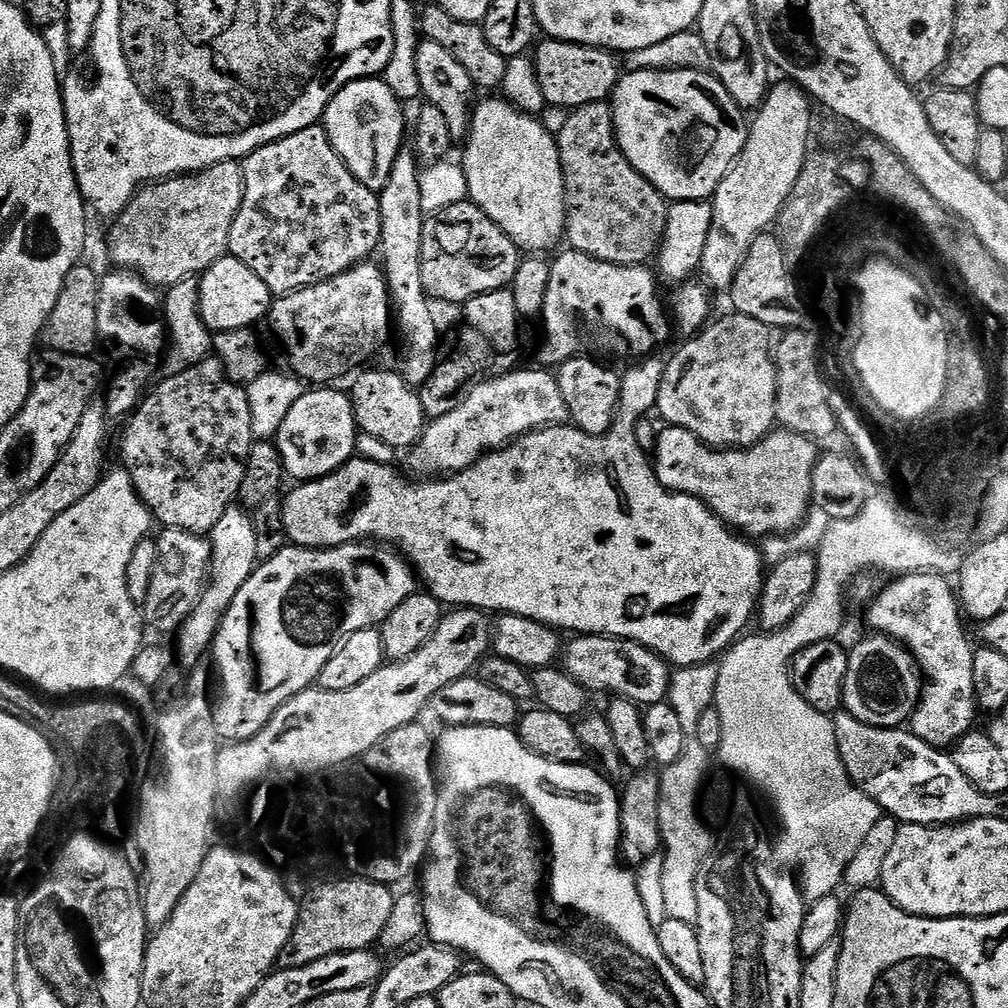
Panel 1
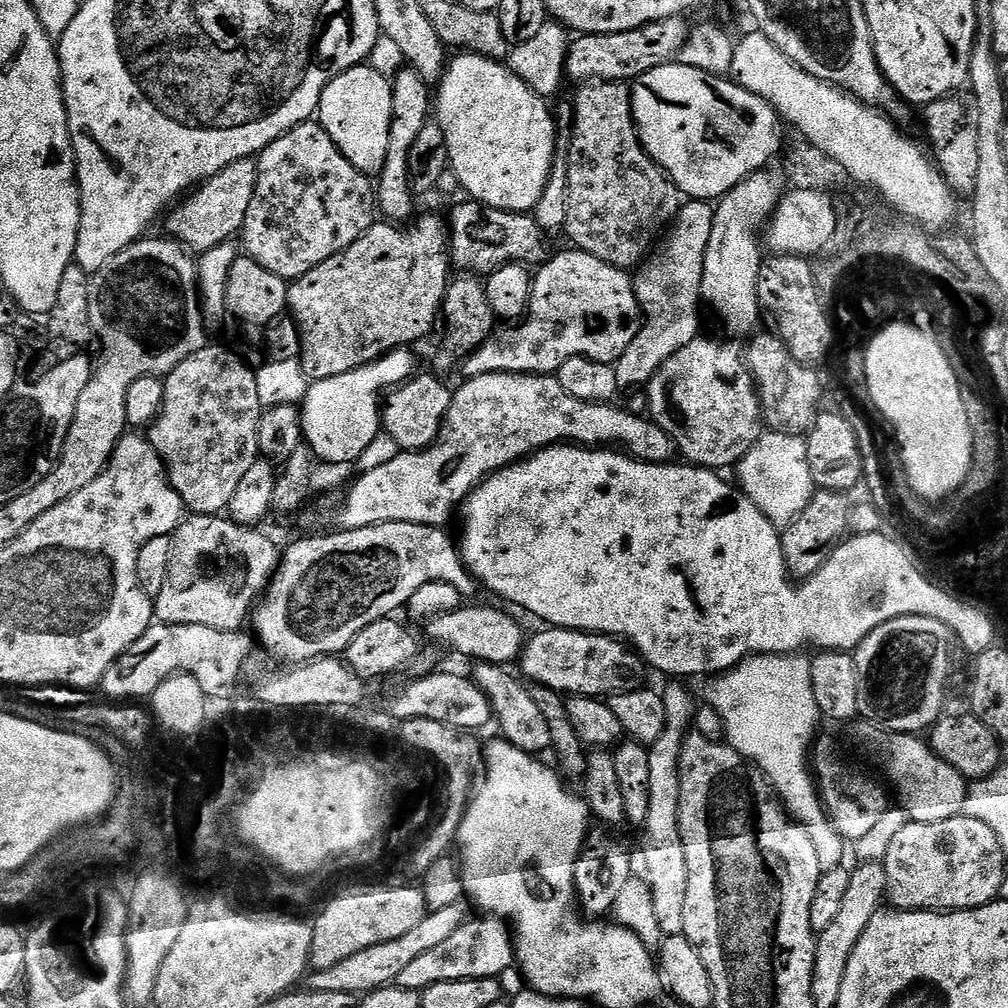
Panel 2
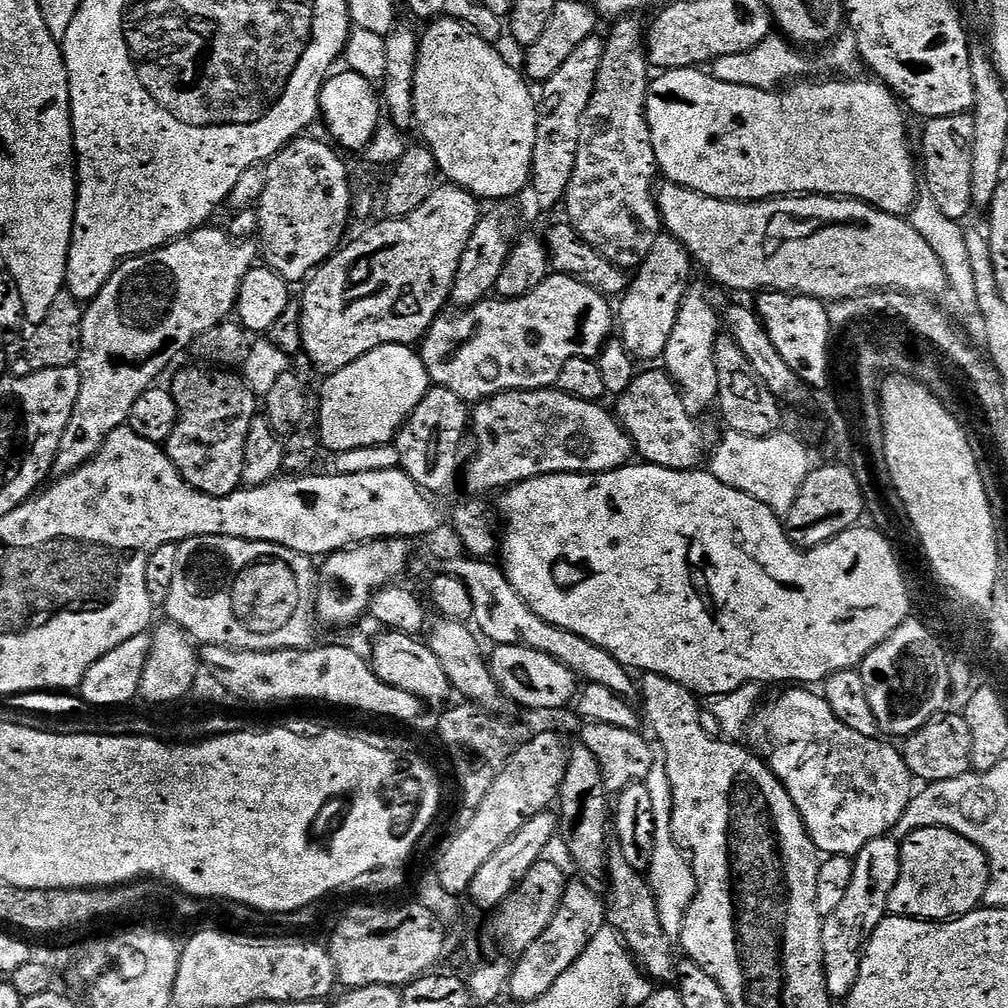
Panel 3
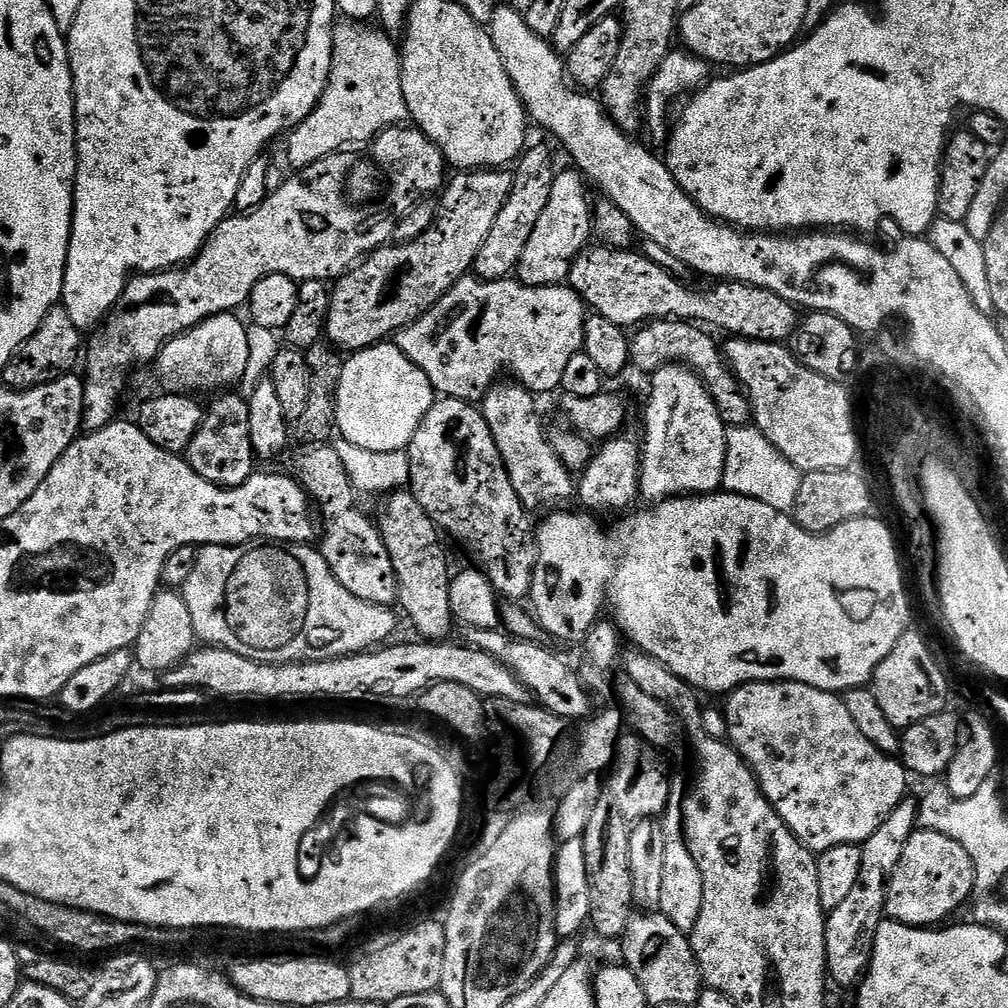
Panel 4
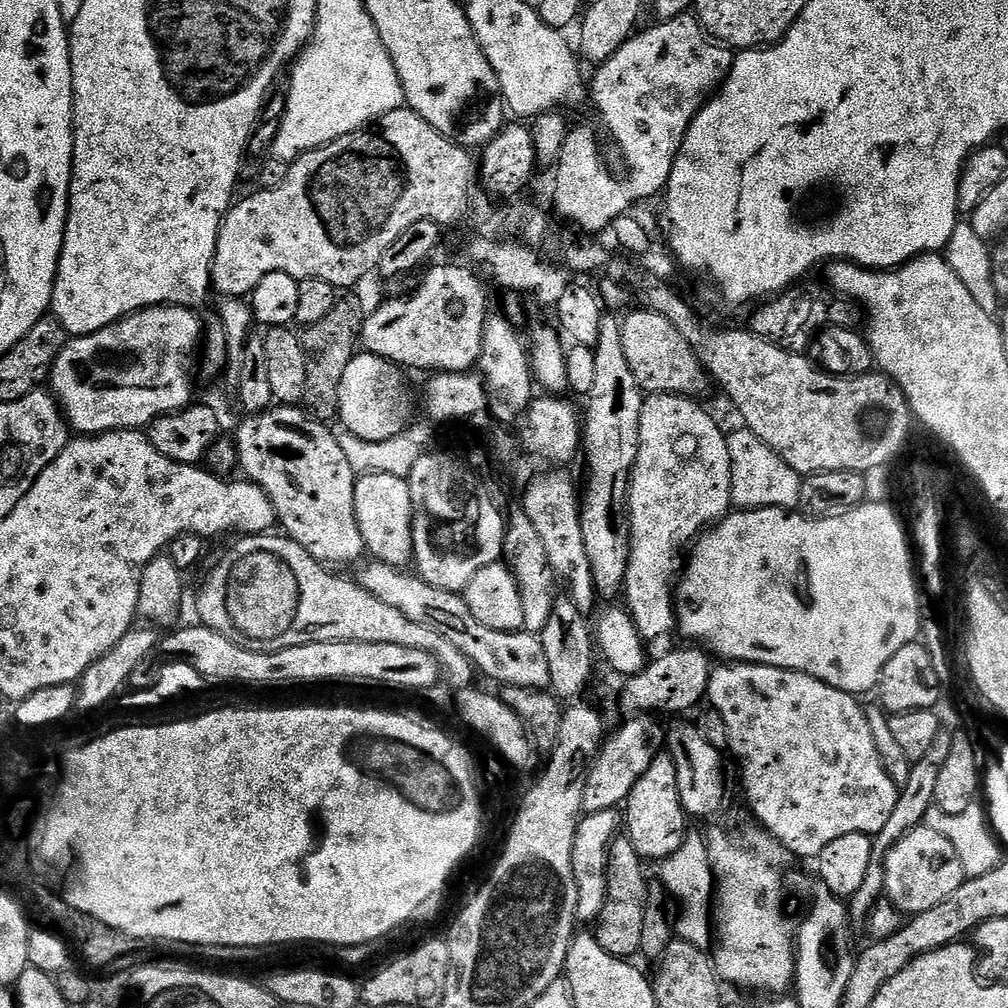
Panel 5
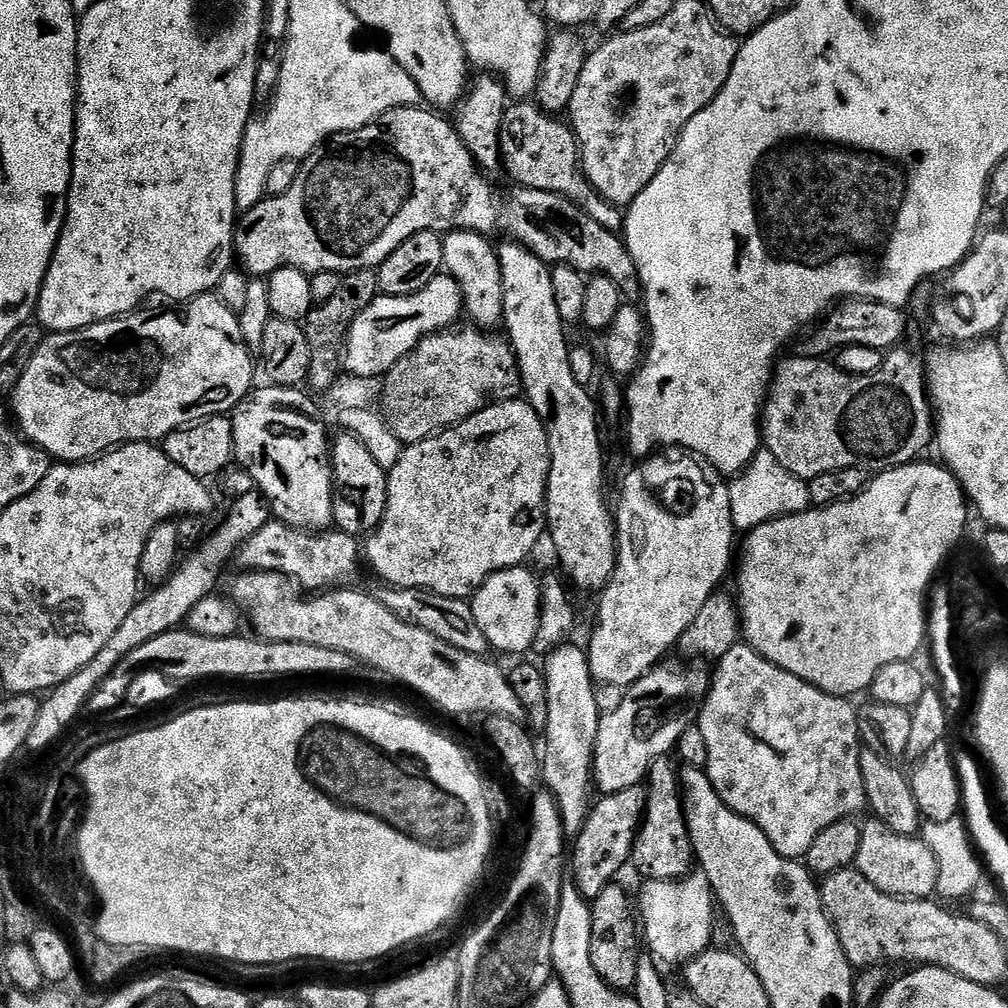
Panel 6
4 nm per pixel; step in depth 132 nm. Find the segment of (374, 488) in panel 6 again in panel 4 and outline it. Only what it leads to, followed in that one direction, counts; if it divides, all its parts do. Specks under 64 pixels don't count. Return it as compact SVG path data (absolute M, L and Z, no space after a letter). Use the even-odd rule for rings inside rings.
M410 490L393 491L387 497L380 512L378 527L386 542L390 562L394 562L399 607L408 611L412 624L428 642L444 642L449 639L454 625L450 606L452 576L448 572L448 556L444 553L442 533L436 524L422 510L418 498Z

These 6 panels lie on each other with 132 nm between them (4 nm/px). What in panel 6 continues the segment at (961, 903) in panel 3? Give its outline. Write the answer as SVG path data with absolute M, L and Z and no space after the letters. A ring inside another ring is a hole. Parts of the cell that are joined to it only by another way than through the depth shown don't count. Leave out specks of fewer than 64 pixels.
M885 826L864 828L860 849L856 851L855 867L878 890L891 896L905 896L907 900L927 900L936 891L939 868L935 854L927 842L913 836L900 836Z

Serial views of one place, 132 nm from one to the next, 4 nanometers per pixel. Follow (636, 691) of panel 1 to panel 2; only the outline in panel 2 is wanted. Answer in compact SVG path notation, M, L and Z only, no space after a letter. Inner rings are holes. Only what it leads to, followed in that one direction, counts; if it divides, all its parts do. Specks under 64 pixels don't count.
M548 626L529 639L522 649L518 667L533 684L541 684L568 696L607 698L619 692L645 687L646 665L623 639L582 632L575 628Z

